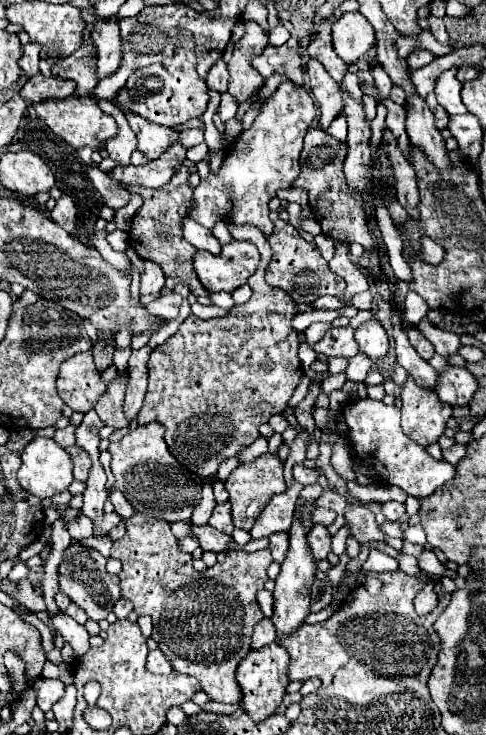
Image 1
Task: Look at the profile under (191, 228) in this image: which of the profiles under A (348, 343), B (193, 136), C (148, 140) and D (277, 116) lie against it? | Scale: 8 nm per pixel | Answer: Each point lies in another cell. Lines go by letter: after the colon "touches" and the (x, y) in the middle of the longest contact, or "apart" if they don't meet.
A: apart
B: apart
C: apart
D: touches (199, 223)

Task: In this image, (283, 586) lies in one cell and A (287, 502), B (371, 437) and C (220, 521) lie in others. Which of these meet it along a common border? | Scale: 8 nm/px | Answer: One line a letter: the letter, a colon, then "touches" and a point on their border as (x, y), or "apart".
A: touches (291, 525)
B: apart
C: apart

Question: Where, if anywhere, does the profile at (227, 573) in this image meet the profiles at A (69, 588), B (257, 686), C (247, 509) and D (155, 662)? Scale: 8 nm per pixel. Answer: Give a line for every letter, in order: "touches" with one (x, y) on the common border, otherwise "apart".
A: touches (119, 586)
B: touches (237, 680)
C: apart
D: touches (165, 657)

